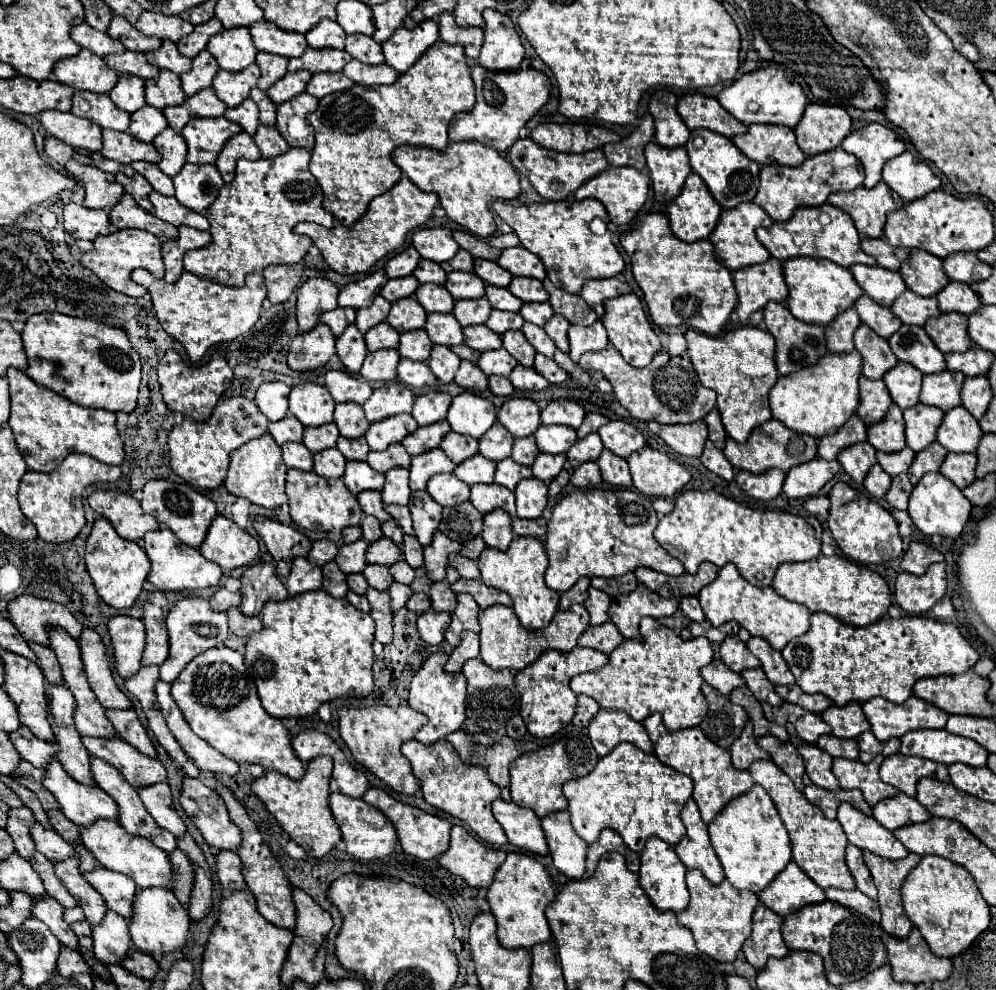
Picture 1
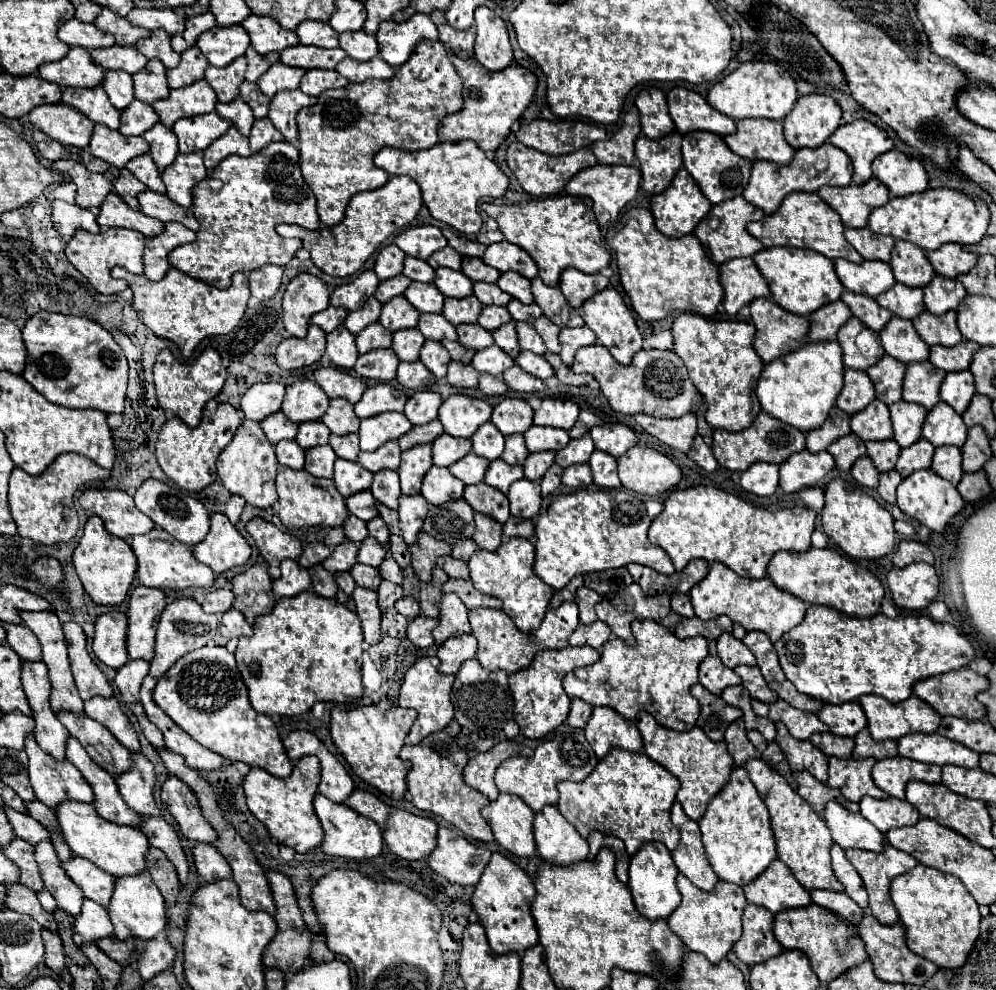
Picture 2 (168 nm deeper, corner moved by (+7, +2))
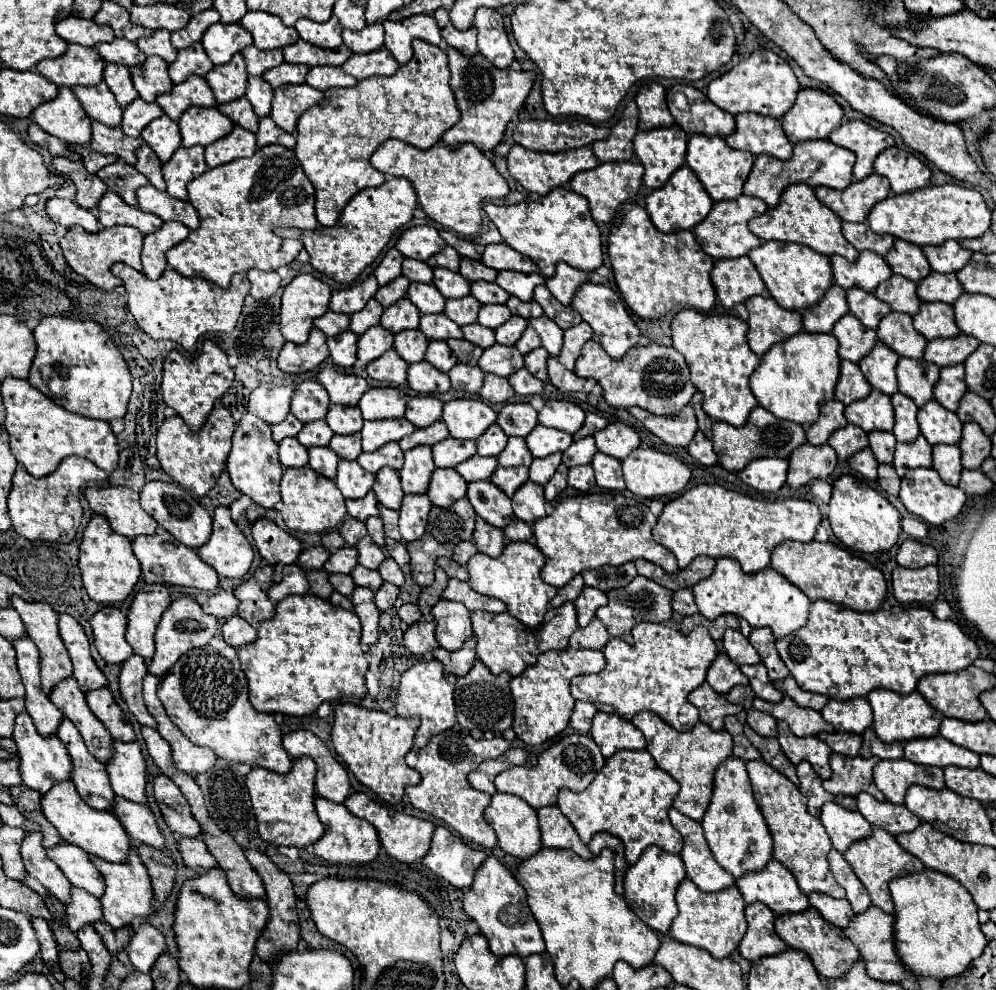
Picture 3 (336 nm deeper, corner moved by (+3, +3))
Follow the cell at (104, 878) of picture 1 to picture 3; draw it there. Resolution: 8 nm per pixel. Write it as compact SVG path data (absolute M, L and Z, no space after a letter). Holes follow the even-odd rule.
M66 842L58 844L56 848L48 848L46 852L66 874L66 878L70 878L72 886L82 888L96 898L104 894L104 876L92 864L88 852L82 852L82 848L74 848L74 844Z

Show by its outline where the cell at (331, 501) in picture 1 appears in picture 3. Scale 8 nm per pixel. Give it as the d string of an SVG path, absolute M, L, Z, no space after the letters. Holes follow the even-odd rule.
M310 466L286 468L286 472L282 476L280 492L282 492L280 514L284 518L284 524L290 530L326 532L326 530L336 528L348 514L346 504L344 504L344 496L340 494L338 486L332 480L328 480L328 478L320 476L318 472L314 472Z

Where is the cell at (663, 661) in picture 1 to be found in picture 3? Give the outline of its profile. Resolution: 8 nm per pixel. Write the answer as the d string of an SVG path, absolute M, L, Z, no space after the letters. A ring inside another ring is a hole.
M650 622L634 626L632 636L634 646L628 646L624 640L610 638L604 646L606 668L598 674L574 676L570 686L572 696L594 704L600 712L618 714L626 720L632 720L632 716L642 710L650 710L678 732L692 730L698 724L698 710L688 702L688 694L704 682L706 670L716 656L712 636L702 626L684 636L664 624Z

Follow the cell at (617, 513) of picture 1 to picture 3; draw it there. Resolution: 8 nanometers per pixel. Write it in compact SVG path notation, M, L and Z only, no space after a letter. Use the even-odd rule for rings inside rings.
M622 492L564 496L556 504L554 512L536 520L532 528L536 536L536 546L546 556L546 564L540 572L542 580L552 584L554 588L562 588L584 570L600 566L620 566L638 558L650 560L666 572L676 574L676 556L652 538L654 526L656 518L642 498L626 496Z

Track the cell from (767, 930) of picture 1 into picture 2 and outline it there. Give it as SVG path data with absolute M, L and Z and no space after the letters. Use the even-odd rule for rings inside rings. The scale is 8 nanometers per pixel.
M746 905L742 925L744 933L734 945L734 953L742 963L756 965L784 951L772 933L774 915L768 909L758 905Z

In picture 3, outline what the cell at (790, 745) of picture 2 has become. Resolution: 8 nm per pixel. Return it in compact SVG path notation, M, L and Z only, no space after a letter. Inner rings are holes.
M778 720L778 742L792 764L800 764L802 760L808 760L812 764L814 772L822 780L832 776L830 762L828 762L832 750L820 738L816 738L816 736L814 738L798 738L790 732L786 722Z

